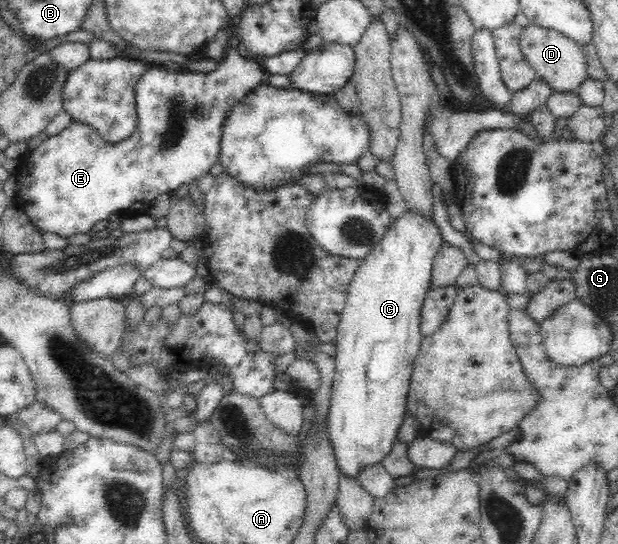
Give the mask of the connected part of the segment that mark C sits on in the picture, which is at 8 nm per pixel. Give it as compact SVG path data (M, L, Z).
M410 212L390 222L382 239L374 244L350 282L344 310L337 328L336 374L331 385L327 426L340 473L355 478L366 466L382 461L397 440L406 414L413 366L423 339L421 310L430 289L434 259L444 240L432 216Z

